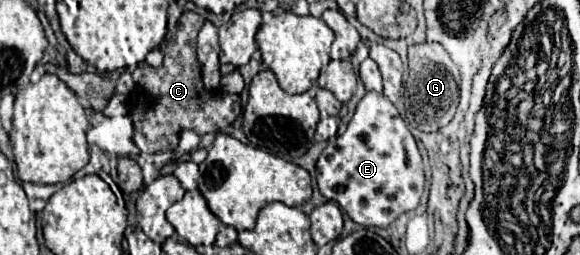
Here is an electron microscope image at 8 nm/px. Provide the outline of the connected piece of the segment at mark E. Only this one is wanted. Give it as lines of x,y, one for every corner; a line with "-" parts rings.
375,91
359,101
347,129
317,159
317,187
363,227
389,227
401,213
419,205
425,175
419,147
395,105

